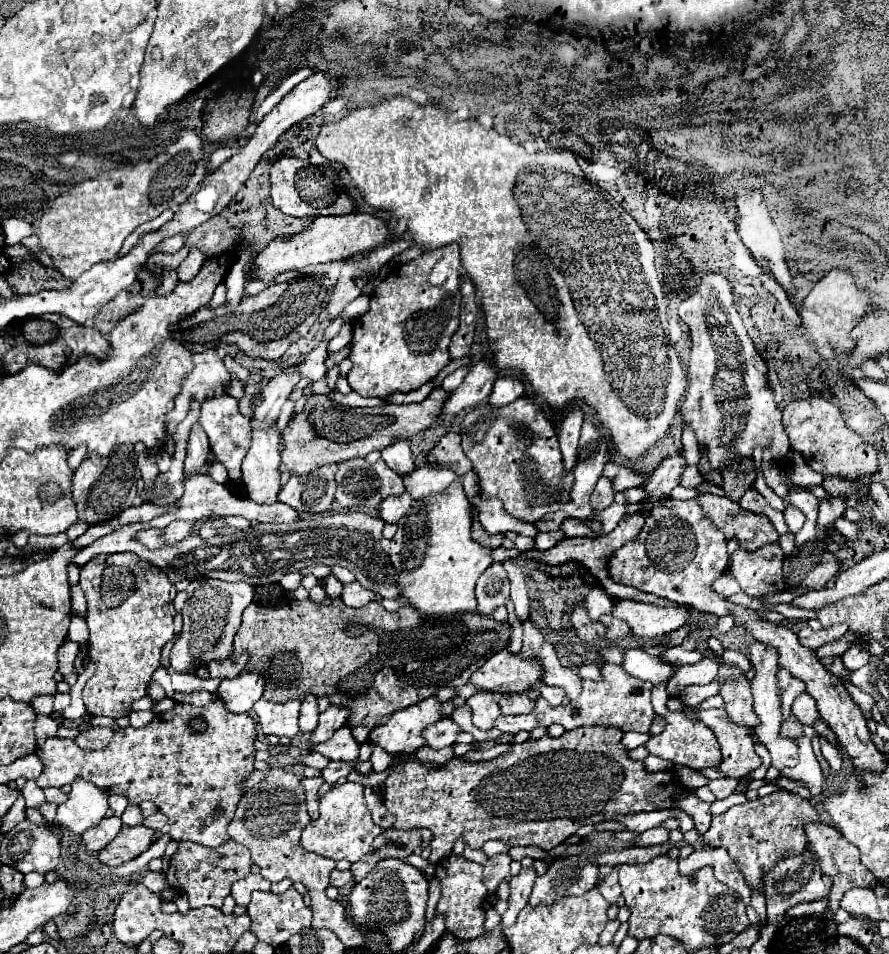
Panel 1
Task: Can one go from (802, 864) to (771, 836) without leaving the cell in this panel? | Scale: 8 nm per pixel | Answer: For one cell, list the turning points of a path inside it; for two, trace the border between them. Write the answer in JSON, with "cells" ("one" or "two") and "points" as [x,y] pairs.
{"cells":"two","points":[[763,893],[762,876],[769,869],[776,866],[780,860],[788,856],[801,854],[808,848]]}

